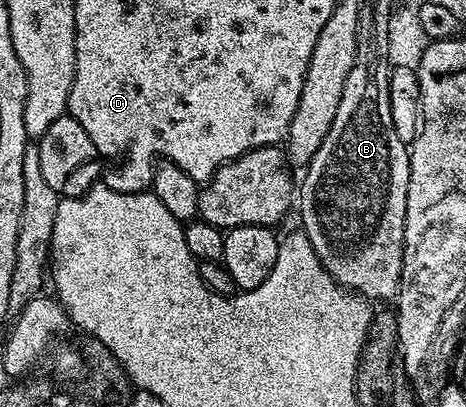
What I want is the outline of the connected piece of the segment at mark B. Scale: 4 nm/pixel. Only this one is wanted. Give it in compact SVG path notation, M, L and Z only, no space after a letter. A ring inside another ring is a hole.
M357 63L345 79L345 91L329 135L317 147L313 159L305 166L303 190L297 193L297 213L303 216L302 232L306 233L313 251L323 260L325 271L344 289L354 291L376 302L387 303L399 292L405 243L405 211L411 174L408 146L393 127L391 83L378 69Z

